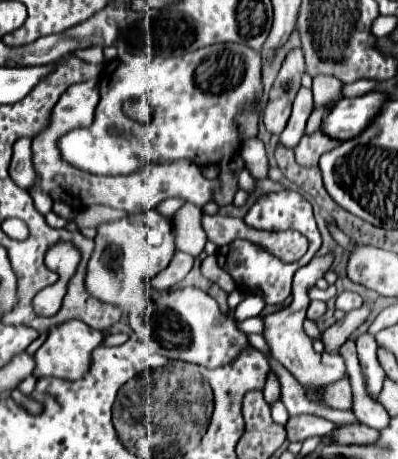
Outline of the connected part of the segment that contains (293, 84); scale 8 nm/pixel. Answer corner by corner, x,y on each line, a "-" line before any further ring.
296,47
296,49
288,51
288,55
280,67
280,73
278,73
270,93
268,93
268,103
266,103
262,121
270,133
280,135
282,129
286,127
294,97
302,87
302,75
304,73
306,73
304,55

